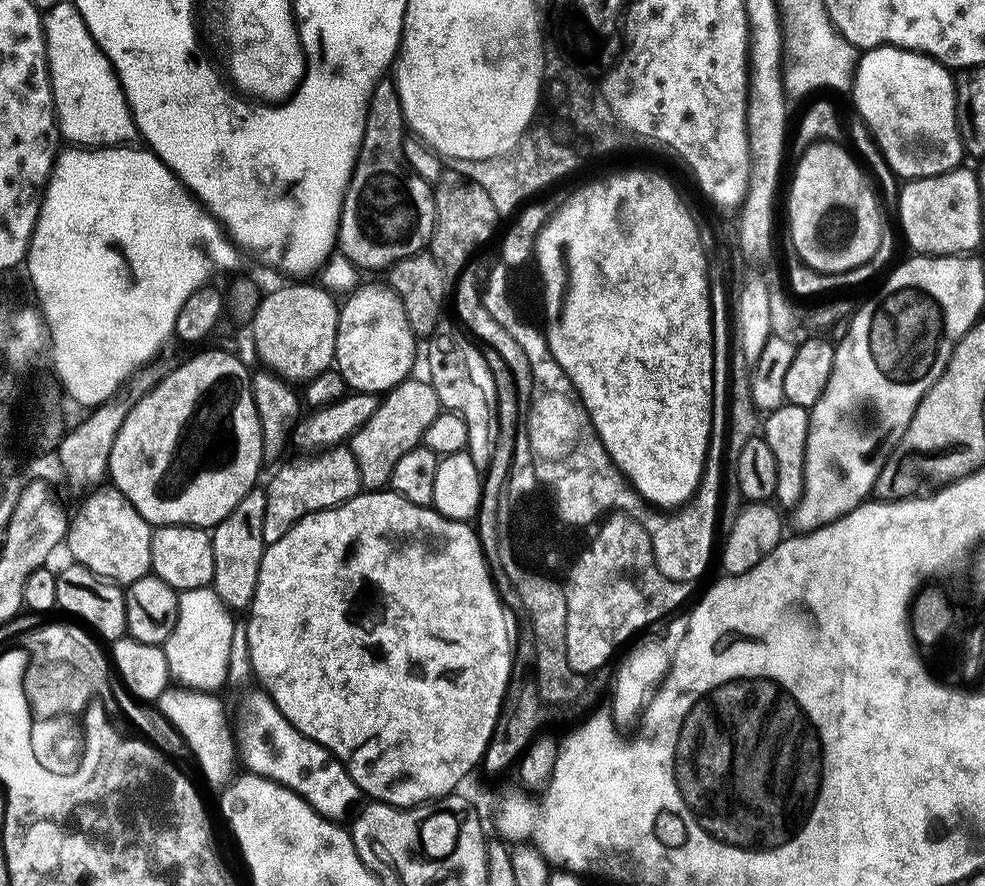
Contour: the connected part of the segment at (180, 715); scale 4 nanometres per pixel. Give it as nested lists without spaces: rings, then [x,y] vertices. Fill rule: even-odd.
[[[170,686],[159,698],[160,712],[182,734],[182,738],[196,755],[198,772],[201,772],[217,790],[223,790],[232,783],[238,768],[238,753],[234,739],[234,728],[230,716],[224,713],[224,704],[216,696],[204,692],[190,692],[186,688]]]

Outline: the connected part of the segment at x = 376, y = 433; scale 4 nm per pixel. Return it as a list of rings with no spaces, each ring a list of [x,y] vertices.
[[[409,378],[397,384],[381,399],[378,410],[350,437],[354,462],[358,462],[361,485],[368,490],[380,490],[391,481],[394,466],[402,456],[421,443],[434,418],[442,411],[438,394],[427,379]]]

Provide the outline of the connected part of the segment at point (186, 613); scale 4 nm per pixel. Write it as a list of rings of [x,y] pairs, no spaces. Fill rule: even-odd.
[[[210,586],[206,588],[183,589],[180,592],[178,622],[175,624],[175,628],[171,632],[170,638],[168,638],[167,642],[162,646],[164,653],[166,654],[169,677],[173,681],[178,680],[182,685],[194,690],[216,690],[225,682],[227,674],[230,674],[230,669],[228,666],[229,656],[232,653],[233,630],[236,627],[236,622],[232,620],[230,615],[232,614],[228,606],[224,603],[221,597],[217,595],[215,589]]]

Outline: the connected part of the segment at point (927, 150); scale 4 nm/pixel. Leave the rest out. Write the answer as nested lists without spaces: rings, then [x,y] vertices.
[[[881,46],[867,49],[855,65],[850,96],[856,103],[857,114],[876,135],[879,155],[897,177],[904,176],[905,181],[917,180],[961,167],[963,160],[960,159],[965,159],[966,153],[960,128],[956,124],[956,86],[953,73],[940,61],[906,48]]]

